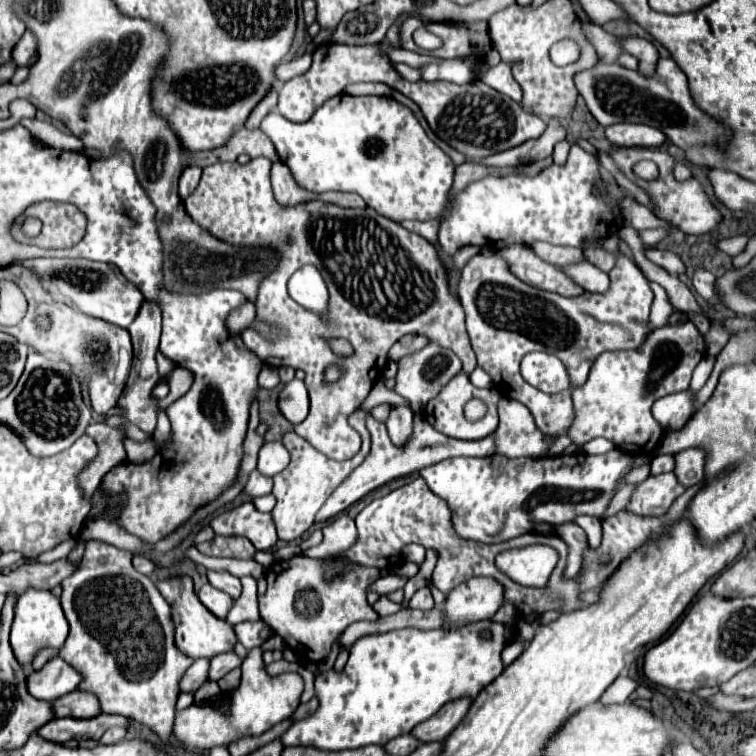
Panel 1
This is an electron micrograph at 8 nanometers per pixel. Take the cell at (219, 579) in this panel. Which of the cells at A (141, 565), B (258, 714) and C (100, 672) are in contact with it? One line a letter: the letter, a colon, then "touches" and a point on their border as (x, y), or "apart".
A: apart
B: apart
C: apart

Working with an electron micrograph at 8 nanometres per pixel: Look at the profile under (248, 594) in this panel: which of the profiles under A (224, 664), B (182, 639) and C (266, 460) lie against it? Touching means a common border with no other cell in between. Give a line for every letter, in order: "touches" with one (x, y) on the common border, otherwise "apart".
A: apart
B: touches (229, 623)
C: apart

